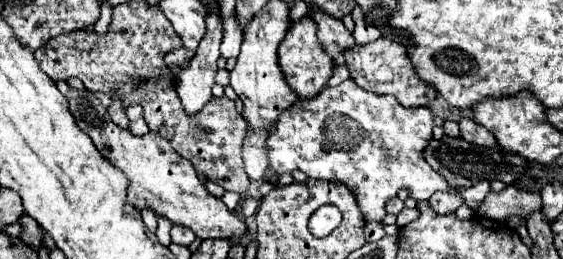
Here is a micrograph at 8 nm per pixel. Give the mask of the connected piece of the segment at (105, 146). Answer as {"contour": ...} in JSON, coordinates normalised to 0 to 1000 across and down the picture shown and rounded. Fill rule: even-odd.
{"contour":[[[105,317],[101,340],[119,371],[123,425],[137,471],[137,486],[165,541],[176,571],[179,602],[190,610],[201,641],[208,641],[229,695],[226,772],[243,803],[268,803],[279,834],[297,834],[307,865],[332,873],[357,927],[364,919],[410,919],[421,927],[435,903],[435,849],[421,826],[407,819],[403,795],[368,741],[364,710],[353,703],[346,649],[325,602],[318,602],[304,556],[275,510],[261,510],[258,525],[240,525],[233,502],[211,494],[190,417],[169,378],[169,363],[155,347],[126,347],[115,317]]]}

